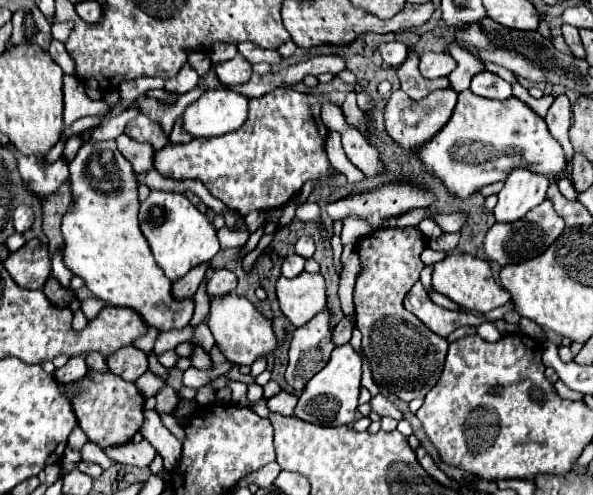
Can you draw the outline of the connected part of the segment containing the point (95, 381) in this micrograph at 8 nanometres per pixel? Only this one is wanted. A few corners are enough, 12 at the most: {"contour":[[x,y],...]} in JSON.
{"contour":[[113,373],[77,381],[77,423],[99,447],[129,443],[145,399]]}

